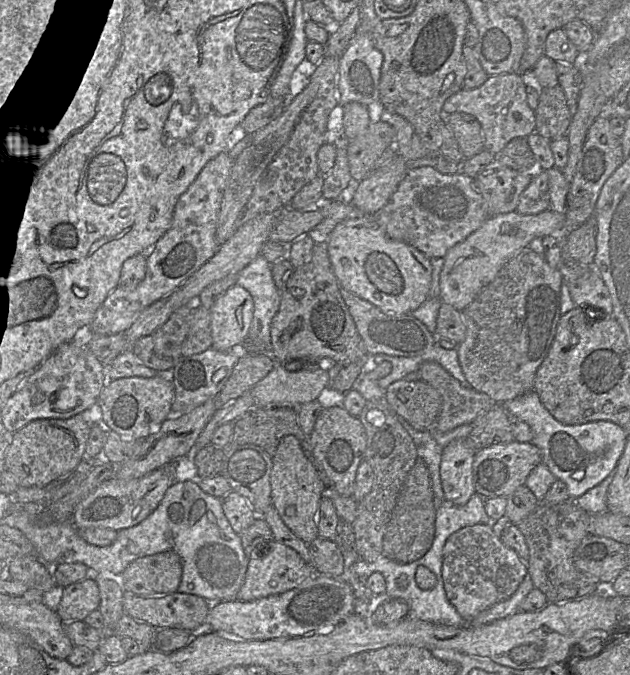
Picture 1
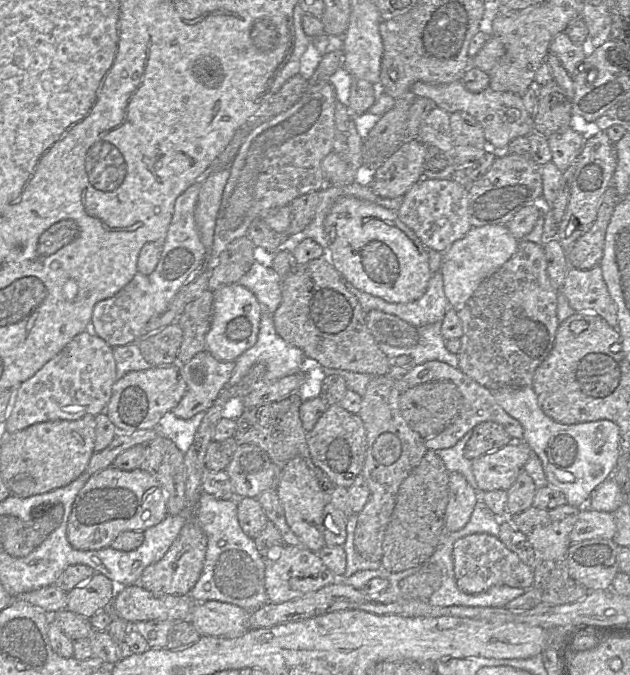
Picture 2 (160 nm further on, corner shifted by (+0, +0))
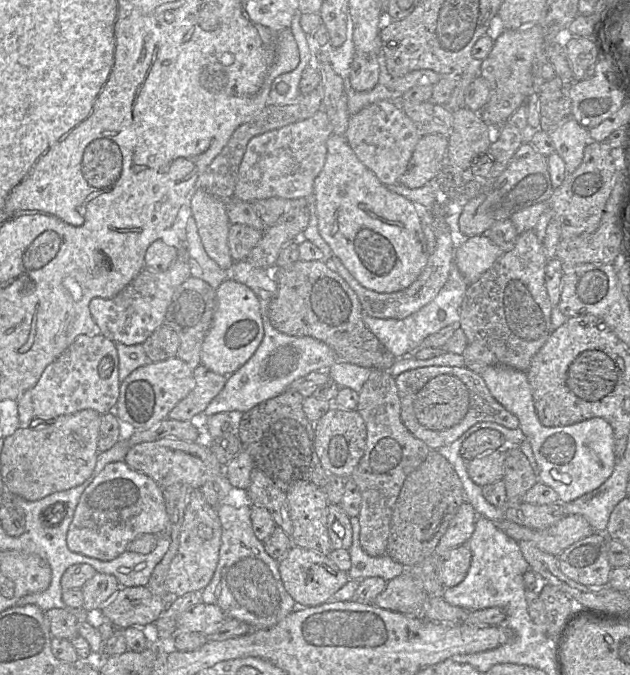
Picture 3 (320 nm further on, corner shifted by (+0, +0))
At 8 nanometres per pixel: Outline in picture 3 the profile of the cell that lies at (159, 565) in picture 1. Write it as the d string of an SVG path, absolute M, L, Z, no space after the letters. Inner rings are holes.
M191 489L179 536L178 551L165 578L165 590L169 598L201 592L211 581L219 559L222 534L216 508L205 501L200 489Z

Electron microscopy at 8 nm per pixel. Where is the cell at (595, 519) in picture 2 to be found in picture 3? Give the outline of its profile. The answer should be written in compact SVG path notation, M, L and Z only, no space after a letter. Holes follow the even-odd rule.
M567 514L556 524L541 530L521 526L505 518L496 524L516 542L529 541L553 556L594 533L587 520L578 514Z

